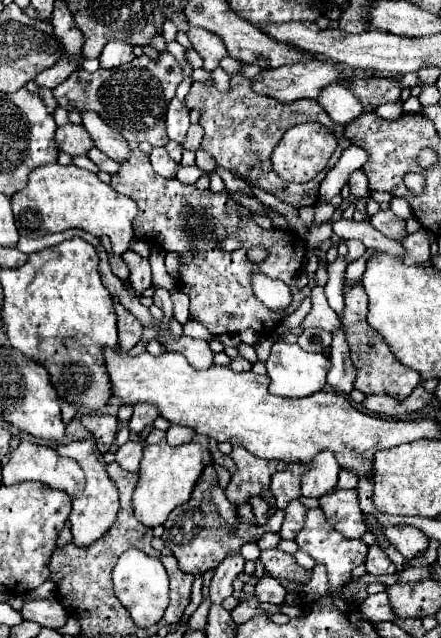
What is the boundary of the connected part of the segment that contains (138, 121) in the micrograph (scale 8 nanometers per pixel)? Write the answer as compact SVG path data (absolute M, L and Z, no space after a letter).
M161 53L157 63L147 55L141 55L117 69L99 69L95 73L85 69L73 71L67 81L53 89L53 93L63 109L95 111L107 125L119 129L127 141L149 141L153 147L165 147L169 141L165 133L165 111L181 81L183 71L175 57L171 53Z

